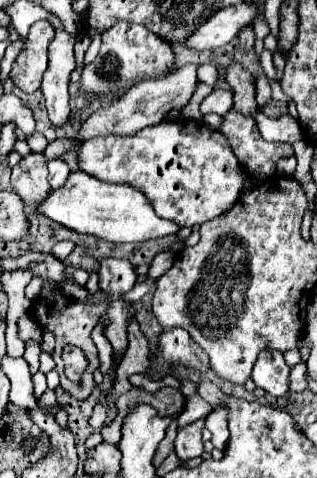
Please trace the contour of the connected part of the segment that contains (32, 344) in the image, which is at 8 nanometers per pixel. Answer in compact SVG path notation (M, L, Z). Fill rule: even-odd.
M27 341L25 347L24 358L30 367L30 372L34 374L39 370L40 361L39 356L41 354L40 344L35 341Z

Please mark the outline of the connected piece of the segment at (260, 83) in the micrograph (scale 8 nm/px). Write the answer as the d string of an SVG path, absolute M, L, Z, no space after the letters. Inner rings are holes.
M261 74L257 78L257 102L259 102L259 108L265 106L269 100L271 100L271 88L269 88L267 78L263 78L263 74Z

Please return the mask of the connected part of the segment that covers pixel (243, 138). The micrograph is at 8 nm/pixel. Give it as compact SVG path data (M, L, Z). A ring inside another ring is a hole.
M233 110L223 116L219 132L229 138L237 160L249 176L273 176L277 162L293 156L291 144L263 140L255 120Z

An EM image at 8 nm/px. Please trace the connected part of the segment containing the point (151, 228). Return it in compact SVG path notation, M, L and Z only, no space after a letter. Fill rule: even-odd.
M81 170L71 172L67 186L63 186L63 190L53 190L37 212L75 232L105 238L115 244L145 242L159 236L171 236L179 230L177 222L163 220L155 214L153 204L141 190L135 190L129 184L101 182L99 178Z

